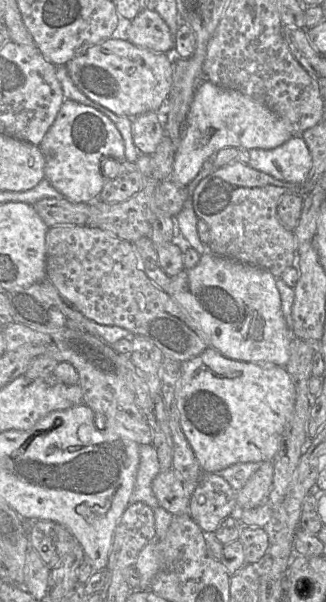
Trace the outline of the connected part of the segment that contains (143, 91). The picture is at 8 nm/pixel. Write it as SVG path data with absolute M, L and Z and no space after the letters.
M111 37L76 55L66 64L66 67L74 84L90 100L117 115L133 118L148 111L162 112L173 83L172 61L172 54L153 52L136 46L126 38Z

